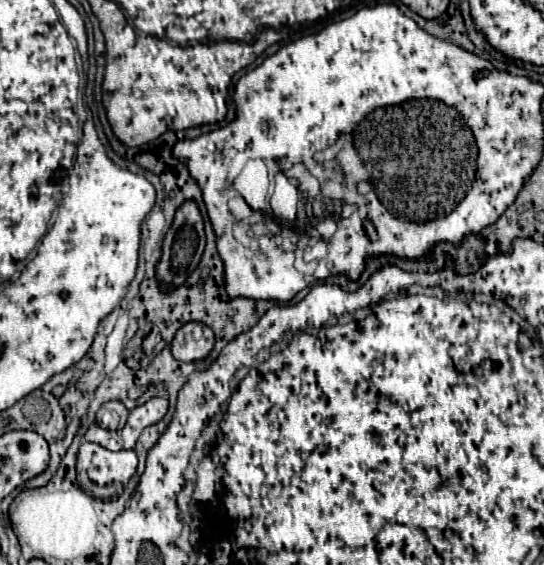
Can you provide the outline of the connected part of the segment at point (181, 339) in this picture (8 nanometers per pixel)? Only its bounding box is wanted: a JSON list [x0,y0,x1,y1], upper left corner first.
[172,323,214,363]

